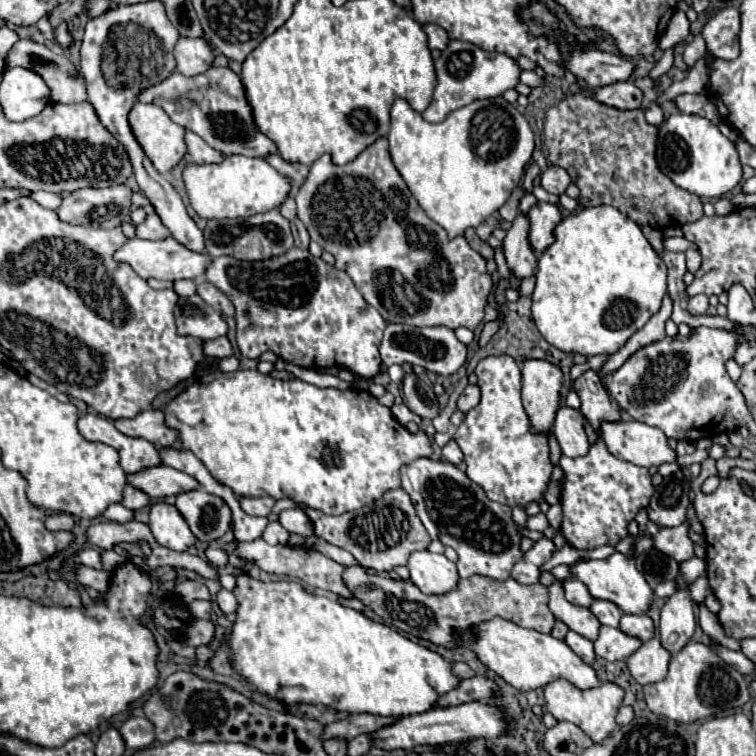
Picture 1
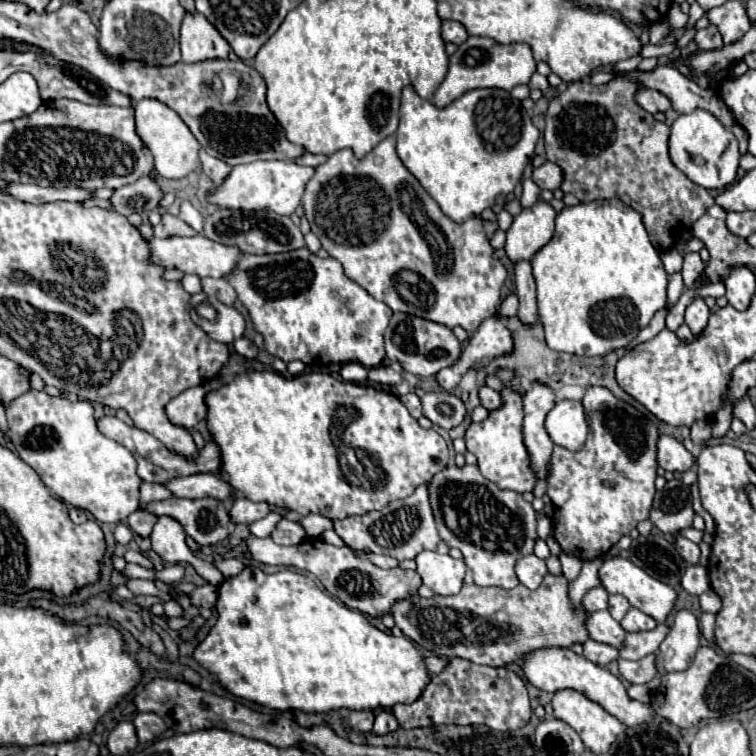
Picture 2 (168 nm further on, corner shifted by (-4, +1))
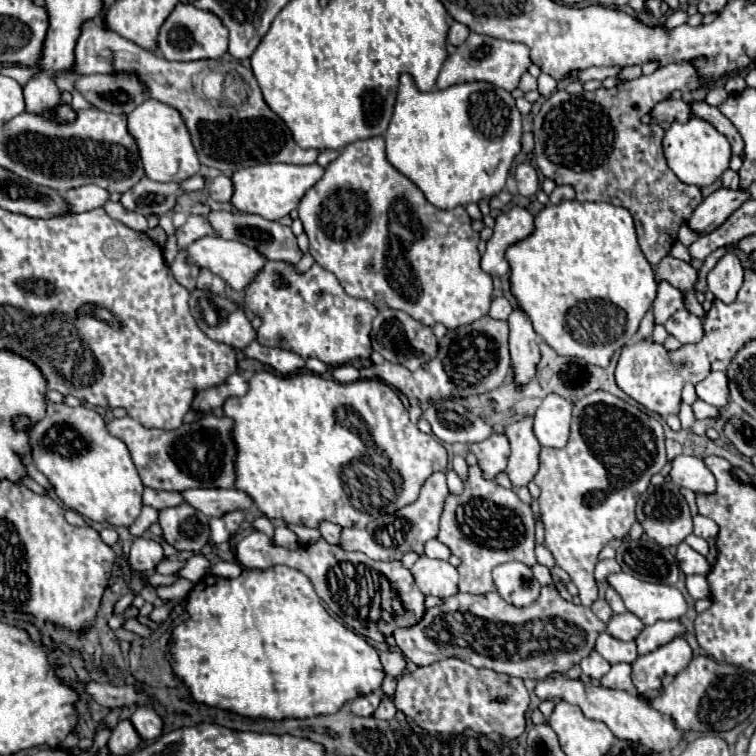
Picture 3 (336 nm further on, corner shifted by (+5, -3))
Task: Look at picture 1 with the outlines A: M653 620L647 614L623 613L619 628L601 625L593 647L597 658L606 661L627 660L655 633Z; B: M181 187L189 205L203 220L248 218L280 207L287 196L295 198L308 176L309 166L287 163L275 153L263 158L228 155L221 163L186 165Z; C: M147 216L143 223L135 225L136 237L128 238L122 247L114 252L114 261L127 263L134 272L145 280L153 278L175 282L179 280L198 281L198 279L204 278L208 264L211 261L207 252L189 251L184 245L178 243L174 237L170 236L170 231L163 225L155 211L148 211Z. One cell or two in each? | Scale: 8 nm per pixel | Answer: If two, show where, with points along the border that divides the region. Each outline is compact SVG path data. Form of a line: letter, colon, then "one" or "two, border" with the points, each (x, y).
A: two, border (619, 627), (623, 632), (635, 636), (643, 643)
B: two, border (262, 158), (288, 180), (290, 186), (289, 195)
C: two, border (169, 236), (161, 239), (136, 237)

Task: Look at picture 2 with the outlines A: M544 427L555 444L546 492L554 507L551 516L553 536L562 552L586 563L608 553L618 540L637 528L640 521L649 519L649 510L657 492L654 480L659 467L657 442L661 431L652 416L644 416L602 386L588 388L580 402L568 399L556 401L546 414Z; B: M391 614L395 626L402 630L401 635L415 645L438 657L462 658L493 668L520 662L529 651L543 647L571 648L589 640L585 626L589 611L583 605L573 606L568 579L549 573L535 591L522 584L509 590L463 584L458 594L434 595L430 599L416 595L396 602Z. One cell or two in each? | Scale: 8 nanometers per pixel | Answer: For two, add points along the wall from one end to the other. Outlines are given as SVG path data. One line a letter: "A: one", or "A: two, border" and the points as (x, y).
A: two, border (582, 401), (583, 414), (587, 424), (587, 435), (583, 443), (575, 450), (555, 445)
B: one

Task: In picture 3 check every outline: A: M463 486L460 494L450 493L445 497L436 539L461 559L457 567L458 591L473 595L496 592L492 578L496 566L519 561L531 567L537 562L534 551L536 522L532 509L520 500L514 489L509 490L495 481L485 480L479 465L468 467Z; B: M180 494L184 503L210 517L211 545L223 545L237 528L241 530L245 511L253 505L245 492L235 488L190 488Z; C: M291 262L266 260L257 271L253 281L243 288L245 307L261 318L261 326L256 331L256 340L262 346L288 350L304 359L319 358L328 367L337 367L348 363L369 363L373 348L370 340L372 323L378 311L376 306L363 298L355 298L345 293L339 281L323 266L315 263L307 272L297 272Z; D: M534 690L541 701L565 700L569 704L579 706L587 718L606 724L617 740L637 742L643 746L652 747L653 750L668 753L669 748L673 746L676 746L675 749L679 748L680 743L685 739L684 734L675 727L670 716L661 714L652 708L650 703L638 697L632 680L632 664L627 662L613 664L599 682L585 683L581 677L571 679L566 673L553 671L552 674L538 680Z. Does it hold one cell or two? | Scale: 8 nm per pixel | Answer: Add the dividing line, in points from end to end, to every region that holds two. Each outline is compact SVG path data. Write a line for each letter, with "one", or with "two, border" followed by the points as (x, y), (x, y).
A: one
B: two, border (244, 511), (242, 509), (233, 509), (210, 517)
C: one
D: two, border (598, 682), (607, 687), (624, 689), (636, 694)

